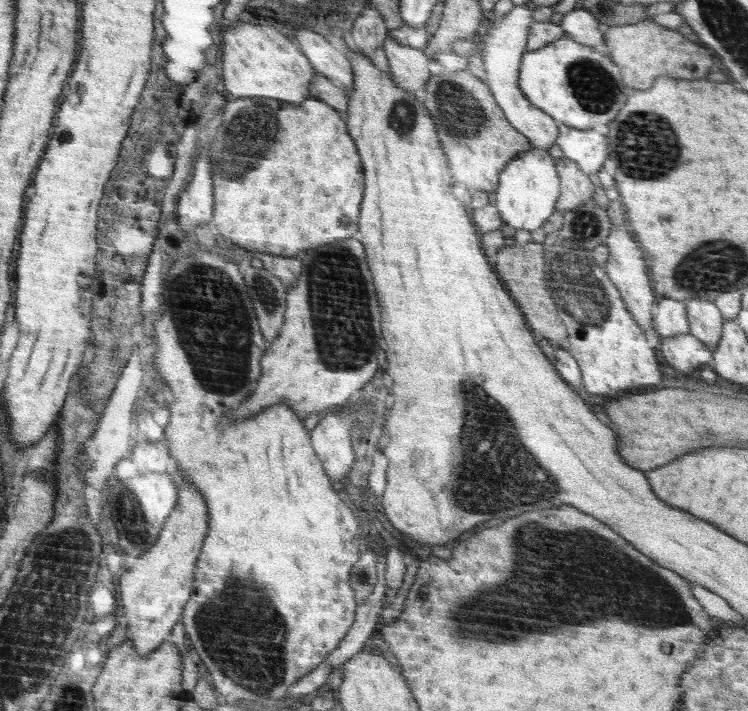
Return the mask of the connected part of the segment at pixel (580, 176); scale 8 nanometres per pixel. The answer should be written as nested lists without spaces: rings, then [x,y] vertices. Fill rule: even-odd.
[[[564,156],[560,158],[557,167],[562,194],[559,195],[556,211],[563,214],[563,212],[578,208],[583,202],[592,199],[593,183],[590,181],[589,175],[579,167],[579,164],[576,164],[576,161]]]

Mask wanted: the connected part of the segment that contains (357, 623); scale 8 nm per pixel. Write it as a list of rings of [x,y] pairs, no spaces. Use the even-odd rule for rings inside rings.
[[[383,559],[378,562],[377,583],[372,594],[356,607],[356,614],[352,626],[339,645],[323,660],[322,664],[328,664],[331,671],[338,668],[364,647],[364,643],[371,638],[372,632],[381,625],[381,612],[385,603],[390,598],[387,594],[385,581],[385,567]]]

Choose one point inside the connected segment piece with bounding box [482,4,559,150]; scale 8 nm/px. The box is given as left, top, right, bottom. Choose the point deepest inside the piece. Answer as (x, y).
(505, 44)

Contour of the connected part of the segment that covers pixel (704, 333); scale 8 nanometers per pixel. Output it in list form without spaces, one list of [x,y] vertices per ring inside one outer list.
[[[691,298],[686,302],[685,309],[689,322],[689,333],[714,353],[723,331],[723,323],[726,321],[720,309],[714,304],[714,301],[701,298]]]

